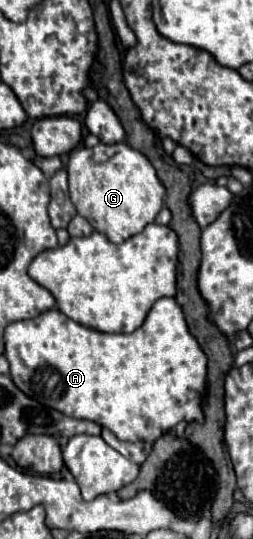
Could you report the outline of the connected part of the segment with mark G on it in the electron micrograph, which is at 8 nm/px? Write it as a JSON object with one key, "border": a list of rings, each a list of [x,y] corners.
{"border":[[[127,143],[75,147],[69,155],[71,167],[67,161],[67,173],[71,203],[79,215],[89,219],[95,231],[103,233],[111,243],[123,243],[155,221],[163,207],[165,187],[157,179],[155,169],[145,155],[131,149]]]}

